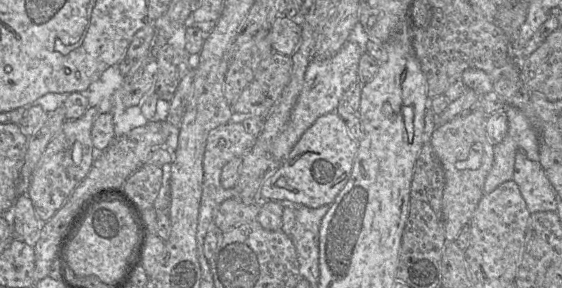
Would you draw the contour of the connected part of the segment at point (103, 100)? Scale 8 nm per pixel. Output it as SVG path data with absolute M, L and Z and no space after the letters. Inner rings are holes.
M115 64L106 69L98 80L93 82L85 91L78 93L83 93L85 97L88 98L89 106L95 107L99 114L108 113L113 110L113 95L124 85L125 77L121 74L119 69L119 64Z

